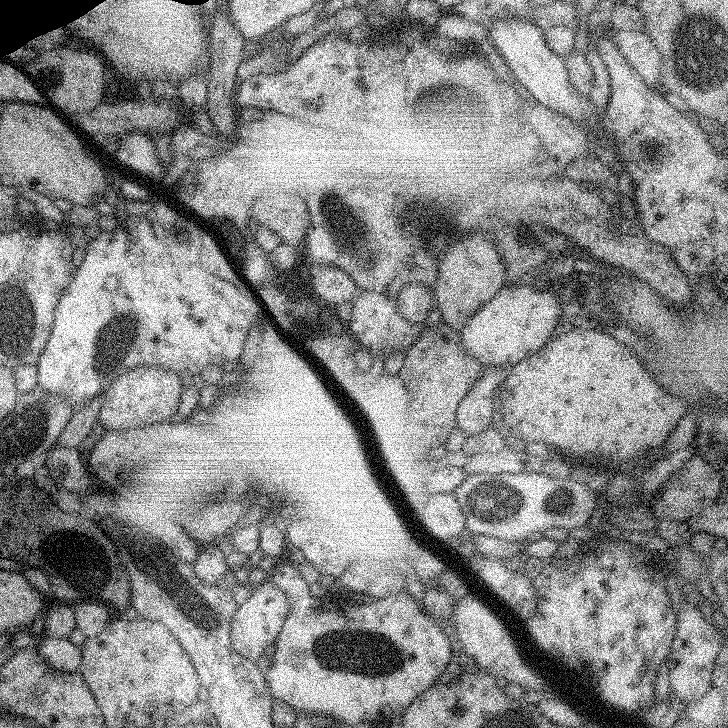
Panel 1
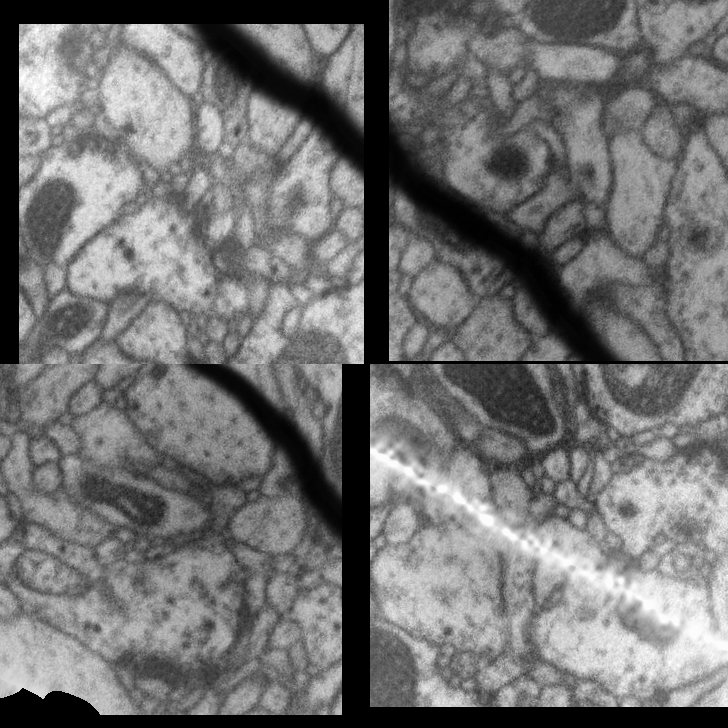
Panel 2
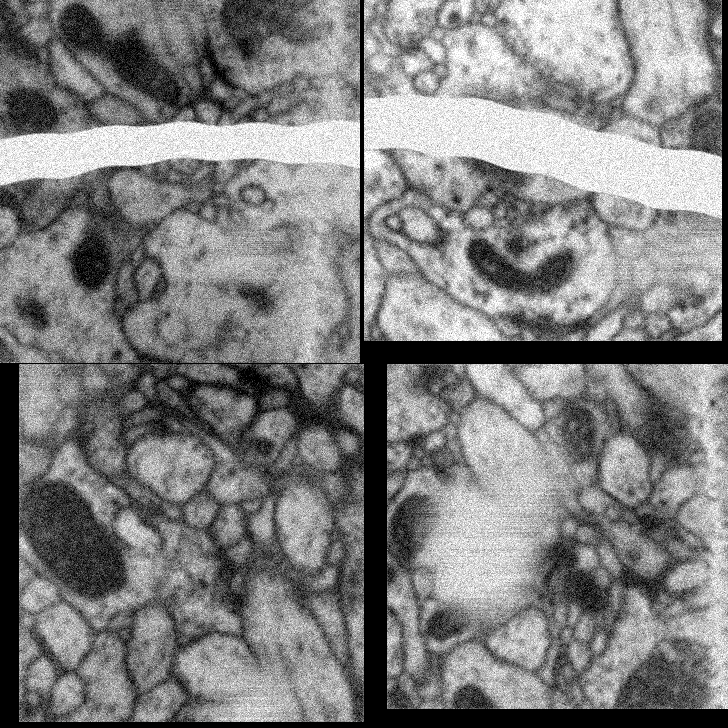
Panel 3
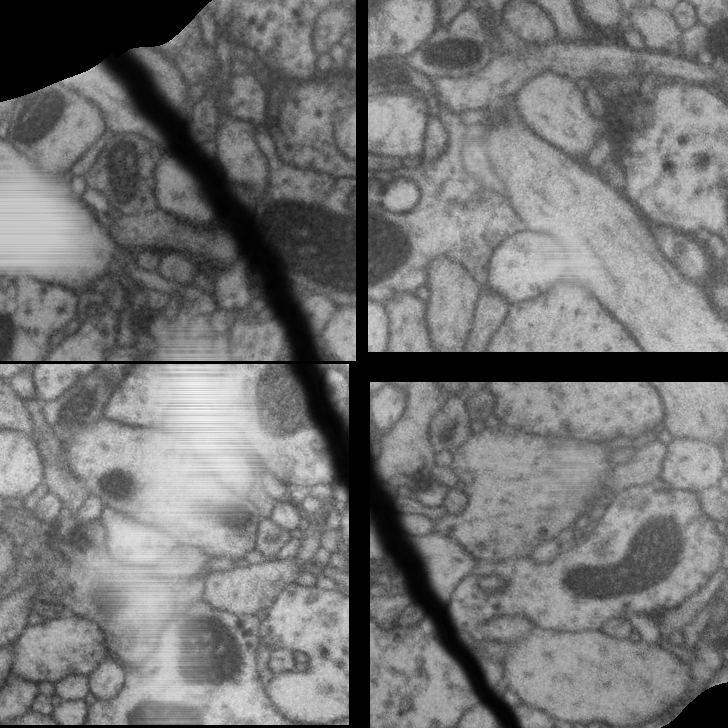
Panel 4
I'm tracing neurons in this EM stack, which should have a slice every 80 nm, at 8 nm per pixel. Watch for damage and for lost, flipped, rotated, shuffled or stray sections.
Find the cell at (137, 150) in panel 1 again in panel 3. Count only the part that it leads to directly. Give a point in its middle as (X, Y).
(624, 477)

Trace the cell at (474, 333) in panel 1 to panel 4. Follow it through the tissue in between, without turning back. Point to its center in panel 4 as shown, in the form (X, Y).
(528, 264)

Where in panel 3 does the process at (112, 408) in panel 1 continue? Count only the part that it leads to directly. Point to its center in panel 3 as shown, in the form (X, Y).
(524, 641)

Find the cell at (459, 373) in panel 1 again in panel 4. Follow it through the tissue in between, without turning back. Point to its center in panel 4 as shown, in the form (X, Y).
(407, 459)

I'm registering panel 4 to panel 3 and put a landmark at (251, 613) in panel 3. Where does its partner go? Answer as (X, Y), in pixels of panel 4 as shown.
(528, 205)

